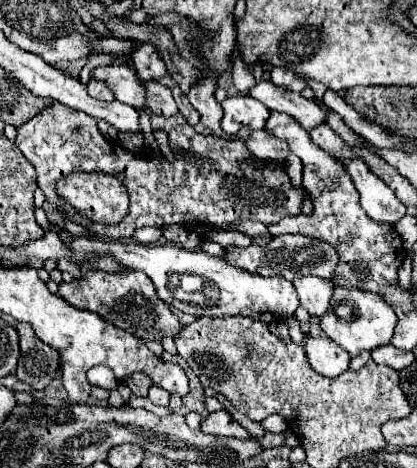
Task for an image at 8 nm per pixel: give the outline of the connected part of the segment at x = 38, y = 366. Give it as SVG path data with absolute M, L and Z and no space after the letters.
M18 323L16 331L20 335L20 359L16 367L16 377L28 383L32 389L42 391L56 377L58 351L42 343L28 323Z

